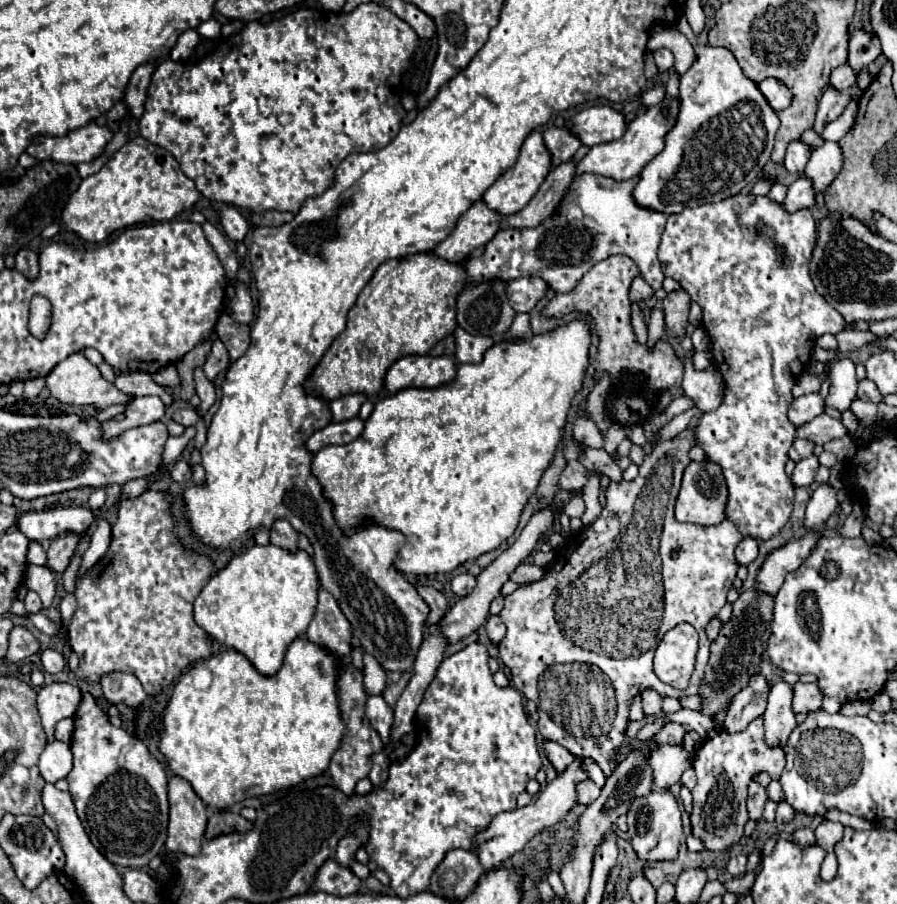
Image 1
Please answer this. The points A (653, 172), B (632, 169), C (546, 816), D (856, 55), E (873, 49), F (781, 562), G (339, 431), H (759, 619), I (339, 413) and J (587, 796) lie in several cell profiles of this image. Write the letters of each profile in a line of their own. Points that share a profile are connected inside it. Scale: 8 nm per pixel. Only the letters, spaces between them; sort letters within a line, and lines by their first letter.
A
B
C
D E
F
G
H
I
J

